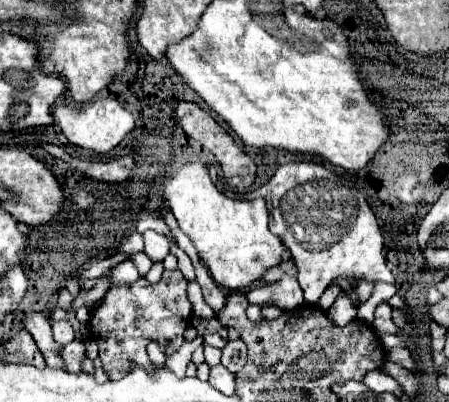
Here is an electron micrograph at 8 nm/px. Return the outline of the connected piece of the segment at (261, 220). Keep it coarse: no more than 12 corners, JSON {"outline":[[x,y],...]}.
{"outline":[[204,162],[162,196],[212,278],[248,288],[282,262],[264,198],[218,192]]}

